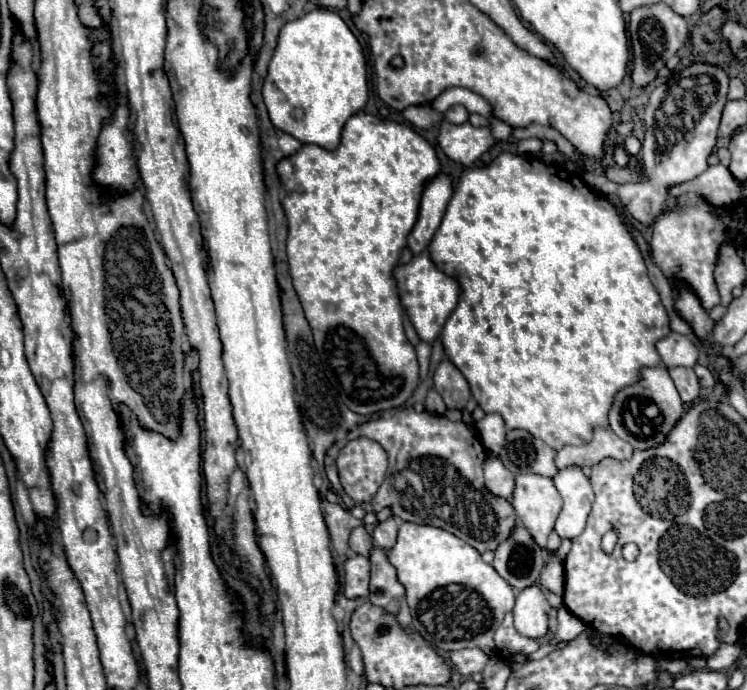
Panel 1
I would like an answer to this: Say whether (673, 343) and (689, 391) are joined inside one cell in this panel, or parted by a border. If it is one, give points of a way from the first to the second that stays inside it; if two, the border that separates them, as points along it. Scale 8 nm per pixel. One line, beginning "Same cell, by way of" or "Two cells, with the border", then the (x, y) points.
Two cells, with the border (668, 368), (673, 368), (676, 366), (685, 366), (688, 368), (693, 368)

